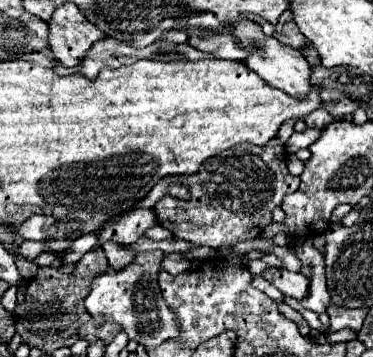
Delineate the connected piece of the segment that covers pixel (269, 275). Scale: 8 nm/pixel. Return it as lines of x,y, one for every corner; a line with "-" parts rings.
267,268
263,278
271,282
275,288
279,288
285,296
303,300
309,294
309,278
305,278
301,272
289,272
289,270
277,270

